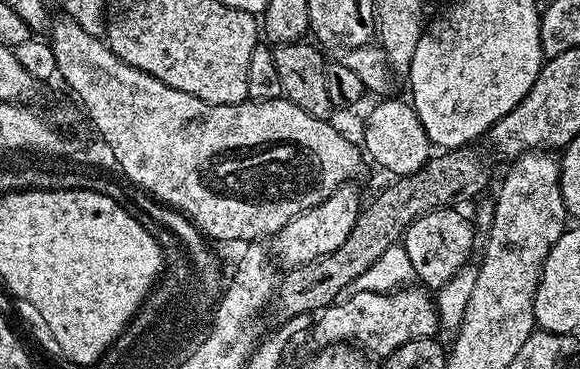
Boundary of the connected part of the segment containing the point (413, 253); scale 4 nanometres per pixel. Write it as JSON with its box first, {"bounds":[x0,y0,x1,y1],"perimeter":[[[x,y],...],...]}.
{"bounds":[404,208,476,287],"perimeter":[[[458,208],[430,211],[415,219],[405,230],[404,245],[408,260],[412,260],[414,277],[423,287],[442,286],[458,269],[471,261],[470,253],[474,250],[476,230],[471,219],[467,215],[465,218],[460,211]]]}

